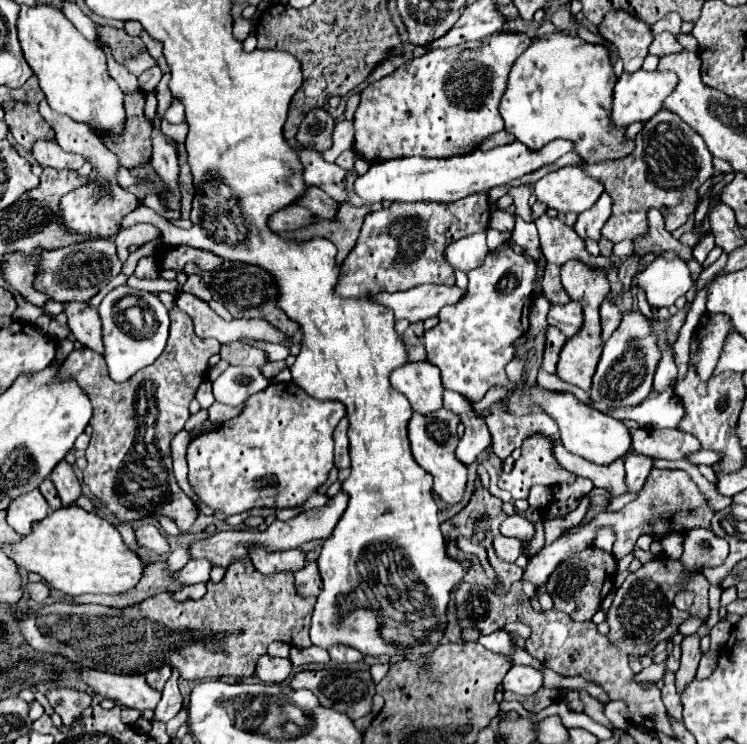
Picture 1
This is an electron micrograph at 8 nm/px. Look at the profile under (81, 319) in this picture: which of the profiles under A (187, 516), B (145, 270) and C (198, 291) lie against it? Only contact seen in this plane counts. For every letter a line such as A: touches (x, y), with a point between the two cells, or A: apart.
A: touches (93, 350)
B: apart
C: apart

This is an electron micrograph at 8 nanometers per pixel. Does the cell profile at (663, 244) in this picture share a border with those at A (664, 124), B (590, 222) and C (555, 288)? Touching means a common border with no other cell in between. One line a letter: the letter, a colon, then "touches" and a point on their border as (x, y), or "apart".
A: touches (648, 223)
B: apart
C: apart

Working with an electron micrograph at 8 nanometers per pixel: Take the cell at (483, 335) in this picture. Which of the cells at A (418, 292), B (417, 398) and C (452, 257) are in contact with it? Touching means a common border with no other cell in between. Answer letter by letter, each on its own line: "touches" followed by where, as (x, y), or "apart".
A: touches (454, 304)
B: touches (439, 372)
C: touches (479, 265)

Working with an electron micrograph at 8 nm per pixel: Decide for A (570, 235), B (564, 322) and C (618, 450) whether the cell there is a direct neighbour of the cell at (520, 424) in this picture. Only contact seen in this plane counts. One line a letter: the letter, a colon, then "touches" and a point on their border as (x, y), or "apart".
A: apart
B: apart
C: touches (555, 420)

